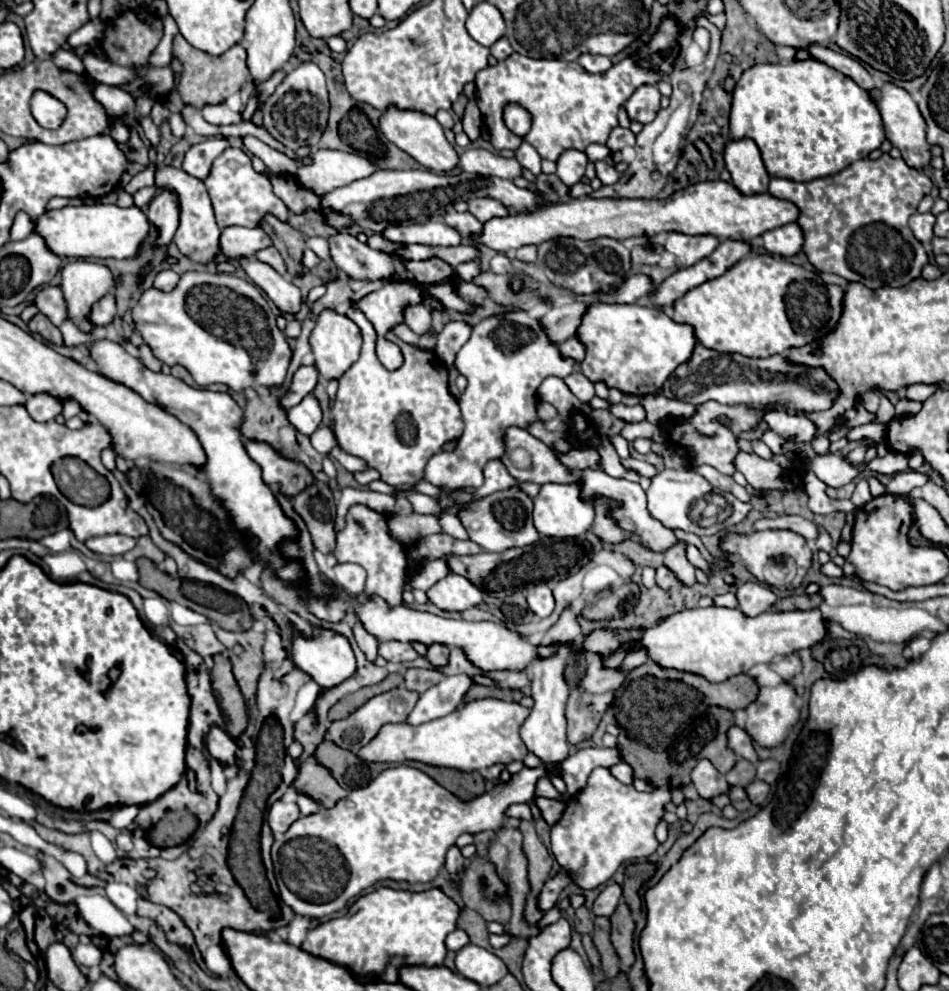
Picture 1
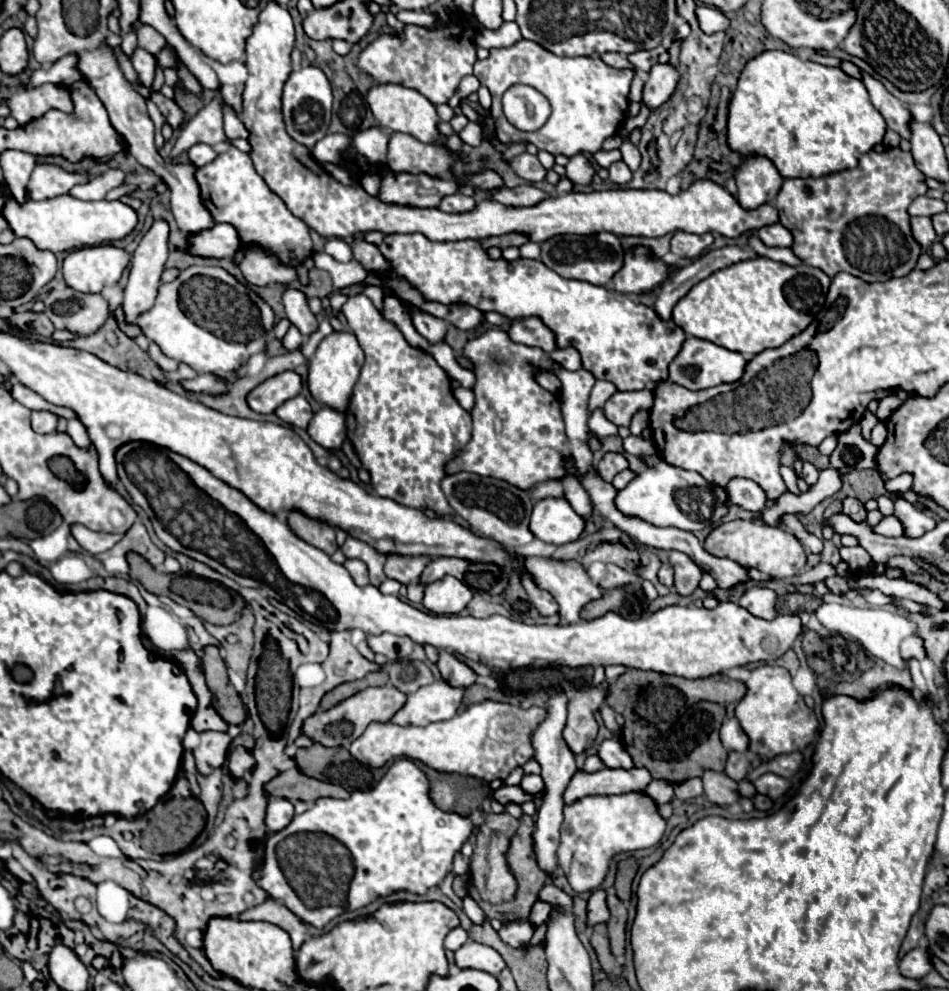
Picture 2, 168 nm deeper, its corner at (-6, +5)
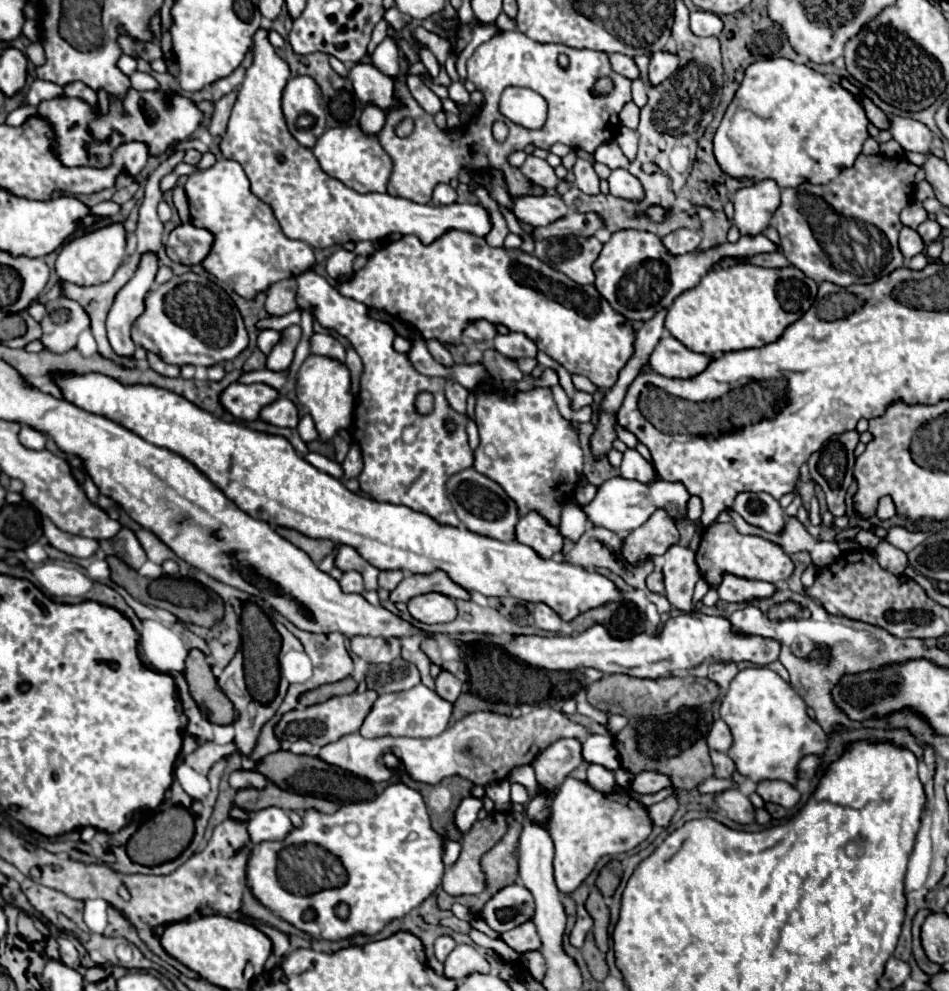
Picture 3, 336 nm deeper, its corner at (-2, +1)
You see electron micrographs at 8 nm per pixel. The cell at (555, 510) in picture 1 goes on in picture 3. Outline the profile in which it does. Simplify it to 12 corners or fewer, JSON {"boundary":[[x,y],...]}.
{"boundary":[[528,512],[516,540],[542,558],[562,552],[564,536],[542,514]]}

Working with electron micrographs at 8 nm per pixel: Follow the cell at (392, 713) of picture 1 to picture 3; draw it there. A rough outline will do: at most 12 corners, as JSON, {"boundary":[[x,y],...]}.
{"boundary":[[378,694],[336,696],[296,708],[276,726],[280,740],[332,744],[360,730]]}

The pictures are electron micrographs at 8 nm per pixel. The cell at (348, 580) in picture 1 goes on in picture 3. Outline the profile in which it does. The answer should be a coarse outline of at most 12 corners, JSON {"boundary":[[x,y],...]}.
{"boundary":[[344,572],[340,586],[344,592],[364,592],[360,572]]}

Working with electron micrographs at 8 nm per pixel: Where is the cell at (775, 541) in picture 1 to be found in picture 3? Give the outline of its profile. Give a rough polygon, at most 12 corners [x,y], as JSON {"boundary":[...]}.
{"boundary":[[718,522],[704,530],[698,568],[712,588],[724,572],[772,584],[794,562],[760,536]]}

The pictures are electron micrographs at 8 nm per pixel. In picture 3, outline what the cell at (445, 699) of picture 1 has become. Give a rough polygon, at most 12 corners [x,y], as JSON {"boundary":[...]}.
{"boundary":[[418,684],[382,694],[360,734],[428,738],[452,704]]}

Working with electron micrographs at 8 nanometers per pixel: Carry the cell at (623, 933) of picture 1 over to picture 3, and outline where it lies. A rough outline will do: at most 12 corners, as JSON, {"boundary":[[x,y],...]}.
{"boundary":[[598,890],[586,908],[594,918],[594,938],[602,954],[608,952],[610,910]]}

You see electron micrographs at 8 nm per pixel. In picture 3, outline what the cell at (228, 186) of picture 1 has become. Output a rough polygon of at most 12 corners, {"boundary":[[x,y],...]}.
{"boundary":[[238,162],[188,176],[202,266],[240,296],[314,266]]}

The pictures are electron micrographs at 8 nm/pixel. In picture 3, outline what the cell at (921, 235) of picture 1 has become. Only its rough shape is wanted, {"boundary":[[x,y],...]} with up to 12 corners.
{"boundary":[[914,228],[900,232],[904,262],[924,250],[924,242]]}

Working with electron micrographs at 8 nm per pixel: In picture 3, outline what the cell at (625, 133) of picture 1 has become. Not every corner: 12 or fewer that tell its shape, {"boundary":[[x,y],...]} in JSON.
{"boundary":[[642,80],[632,82],[632,102],[644,108],[648,102],[646,84]]}

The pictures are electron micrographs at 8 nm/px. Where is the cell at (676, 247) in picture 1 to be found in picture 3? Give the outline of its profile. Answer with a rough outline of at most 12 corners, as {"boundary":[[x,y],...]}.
{"boundary":[[676,230],[662,240],[674,256],[696,252],[696,230]]}

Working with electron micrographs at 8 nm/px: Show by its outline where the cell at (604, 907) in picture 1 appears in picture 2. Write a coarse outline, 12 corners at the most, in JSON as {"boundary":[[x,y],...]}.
{"boundary":[[606,892],[588,898],[588,924],[608,922]]}

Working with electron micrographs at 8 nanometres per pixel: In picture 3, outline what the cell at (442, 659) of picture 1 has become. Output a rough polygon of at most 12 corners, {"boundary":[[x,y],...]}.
{"boundary":[[442,670],[436,678],[436,692],[454,702],[462,692],[452,672]]}

